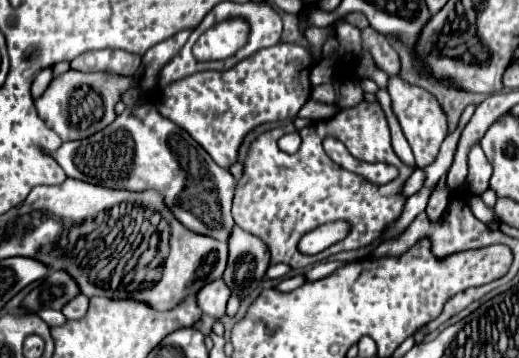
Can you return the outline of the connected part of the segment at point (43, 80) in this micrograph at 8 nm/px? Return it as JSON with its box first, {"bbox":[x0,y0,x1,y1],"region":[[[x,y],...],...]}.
{"bbox":[32,68,52,98],"region":[[[52,68],[42,70],[42,72],[38,74],[38,78],[34,80],[34,84],[32,84],[32,96],[34,96],[34,98],[40,98],[42,92],[46,90],[46,86],[50,84],[50,80],[52,80]]]}

